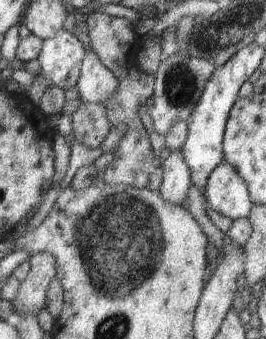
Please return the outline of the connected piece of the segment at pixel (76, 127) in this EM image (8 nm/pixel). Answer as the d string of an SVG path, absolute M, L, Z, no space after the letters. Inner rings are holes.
M84 102L71 115L72 133L71 140L86 145L88 149L102 147L108 132L111 130L111 123L102 104L91 104Z

